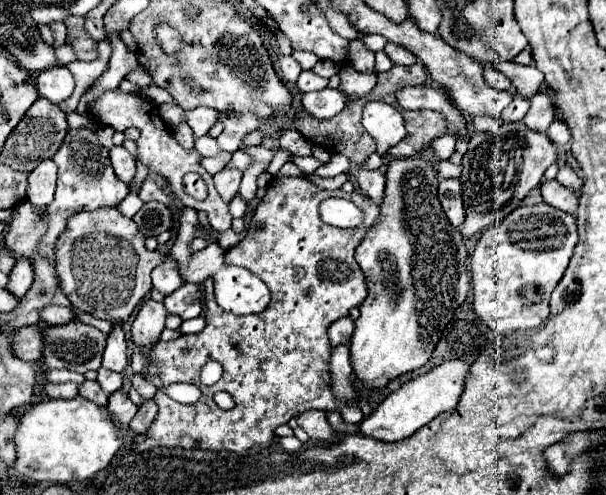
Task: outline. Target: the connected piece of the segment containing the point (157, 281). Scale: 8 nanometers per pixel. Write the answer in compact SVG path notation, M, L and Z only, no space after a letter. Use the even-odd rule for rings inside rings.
M166 254L166 256L168 256L168 260L166 260L164 264L160 264L160 266L152 272L154 288L160 290L162 294L170 294L170 292L174 292L174 290L182 284L182 280L180 280L180 276L178 276L178 270L176 270L170 254Z

